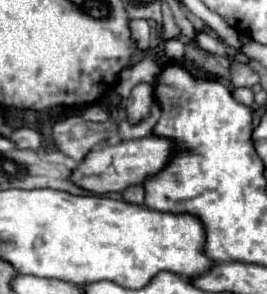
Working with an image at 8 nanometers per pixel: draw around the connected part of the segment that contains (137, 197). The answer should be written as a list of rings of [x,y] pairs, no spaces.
[[[130,186],[122,192],[124,200],[132,202],[132,204],[142,204],[144,202],[144,188],[142,186]]]

